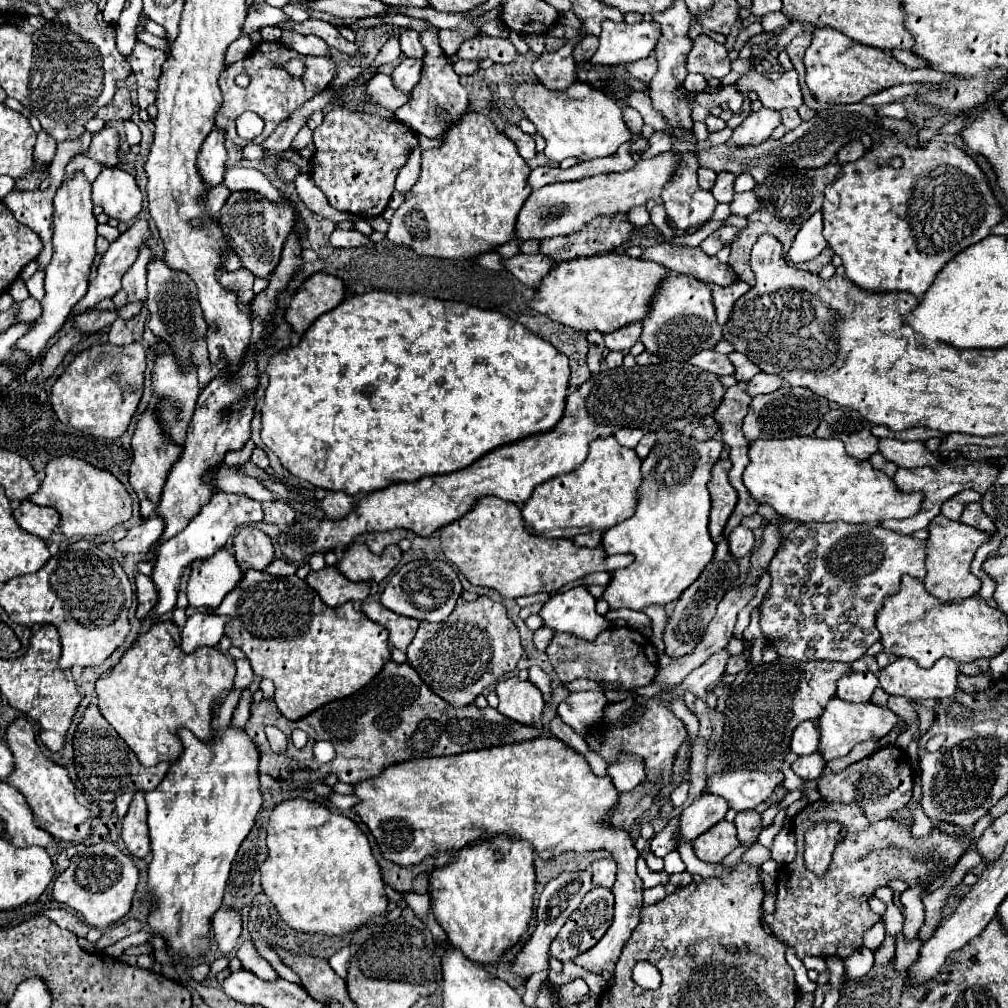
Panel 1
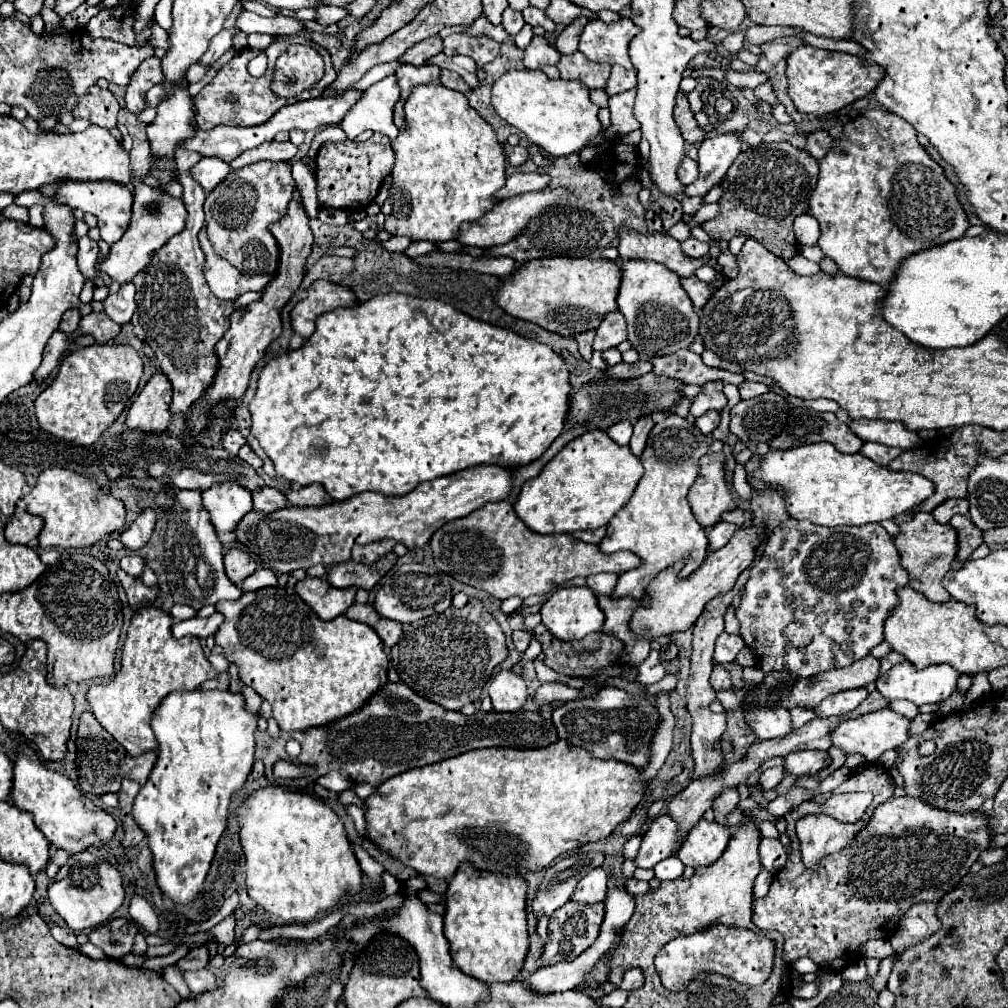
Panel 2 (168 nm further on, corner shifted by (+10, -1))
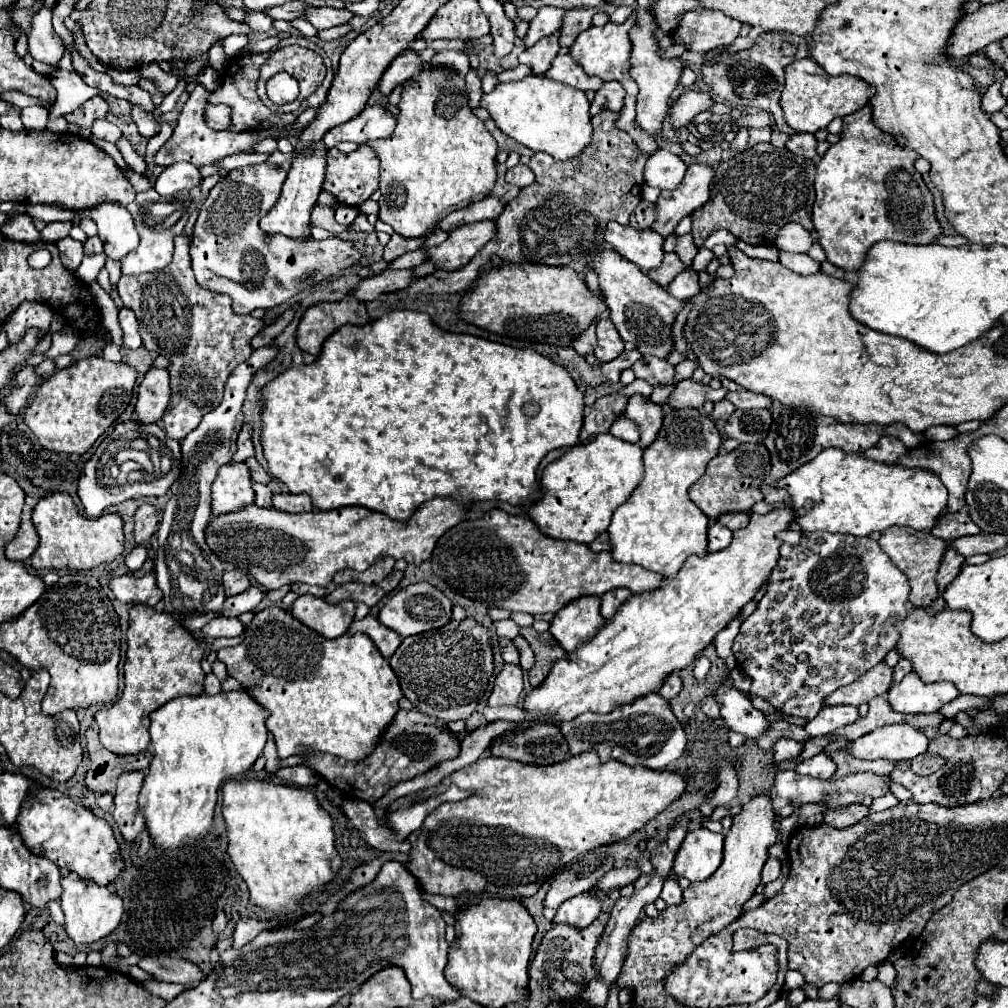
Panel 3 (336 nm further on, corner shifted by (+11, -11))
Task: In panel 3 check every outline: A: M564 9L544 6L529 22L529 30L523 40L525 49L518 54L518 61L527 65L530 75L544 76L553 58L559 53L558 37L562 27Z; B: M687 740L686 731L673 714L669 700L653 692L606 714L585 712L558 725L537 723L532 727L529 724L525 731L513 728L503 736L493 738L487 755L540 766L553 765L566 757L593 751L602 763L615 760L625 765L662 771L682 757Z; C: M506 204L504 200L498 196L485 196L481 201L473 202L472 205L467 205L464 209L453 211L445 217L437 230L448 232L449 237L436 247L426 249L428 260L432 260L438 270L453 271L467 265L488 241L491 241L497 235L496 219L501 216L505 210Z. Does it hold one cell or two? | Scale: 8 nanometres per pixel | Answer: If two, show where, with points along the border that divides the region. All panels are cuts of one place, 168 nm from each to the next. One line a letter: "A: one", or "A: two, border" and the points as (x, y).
A: two, border (559, 32), (556, 31), (553, 34), (544, 36), (531, 46), (525, 47)
B: two, border (557, 725), (567, 743), (570, 755)
C: two, border (495, 220), (486, 219), (468, 222), (448, 232)

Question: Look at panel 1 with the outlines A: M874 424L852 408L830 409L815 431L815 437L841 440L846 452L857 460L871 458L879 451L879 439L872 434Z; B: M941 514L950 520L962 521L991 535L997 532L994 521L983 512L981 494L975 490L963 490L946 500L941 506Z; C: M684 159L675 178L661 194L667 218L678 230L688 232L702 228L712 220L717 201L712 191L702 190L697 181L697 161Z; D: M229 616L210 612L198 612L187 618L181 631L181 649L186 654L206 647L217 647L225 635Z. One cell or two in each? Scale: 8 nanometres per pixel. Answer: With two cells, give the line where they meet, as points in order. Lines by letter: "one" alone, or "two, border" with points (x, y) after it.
A: one
B: two, border (980, 501), (970, 501), (961, 511), (960, 520)
C: one
D: one

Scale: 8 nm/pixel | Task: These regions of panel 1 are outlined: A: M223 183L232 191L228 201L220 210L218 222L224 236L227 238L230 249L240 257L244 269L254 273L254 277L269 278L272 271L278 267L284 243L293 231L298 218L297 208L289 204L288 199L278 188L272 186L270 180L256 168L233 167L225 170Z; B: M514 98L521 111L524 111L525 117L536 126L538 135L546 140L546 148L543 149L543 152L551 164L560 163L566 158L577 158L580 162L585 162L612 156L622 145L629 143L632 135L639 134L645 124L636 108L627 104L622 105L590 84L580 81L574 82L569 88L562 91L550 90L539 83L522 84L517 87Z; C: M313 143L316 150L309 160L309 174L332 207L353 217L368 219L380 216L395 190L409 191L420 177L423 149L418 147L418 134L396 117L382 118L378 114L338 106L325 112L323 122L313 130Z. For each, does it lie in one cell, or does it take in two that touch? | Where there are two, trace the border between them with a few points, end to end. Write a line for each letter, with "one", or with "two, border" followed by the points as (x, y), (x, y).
A: two, border (232, 192), (241, 189), (256, 191), (273, 204), (288, 205)
B: two, border (622, 105), (621, 115), (623, 121), (633, 134)
C: two, border (417, 147), (409, 154), (399, 169), (394, 181), (395, 189)

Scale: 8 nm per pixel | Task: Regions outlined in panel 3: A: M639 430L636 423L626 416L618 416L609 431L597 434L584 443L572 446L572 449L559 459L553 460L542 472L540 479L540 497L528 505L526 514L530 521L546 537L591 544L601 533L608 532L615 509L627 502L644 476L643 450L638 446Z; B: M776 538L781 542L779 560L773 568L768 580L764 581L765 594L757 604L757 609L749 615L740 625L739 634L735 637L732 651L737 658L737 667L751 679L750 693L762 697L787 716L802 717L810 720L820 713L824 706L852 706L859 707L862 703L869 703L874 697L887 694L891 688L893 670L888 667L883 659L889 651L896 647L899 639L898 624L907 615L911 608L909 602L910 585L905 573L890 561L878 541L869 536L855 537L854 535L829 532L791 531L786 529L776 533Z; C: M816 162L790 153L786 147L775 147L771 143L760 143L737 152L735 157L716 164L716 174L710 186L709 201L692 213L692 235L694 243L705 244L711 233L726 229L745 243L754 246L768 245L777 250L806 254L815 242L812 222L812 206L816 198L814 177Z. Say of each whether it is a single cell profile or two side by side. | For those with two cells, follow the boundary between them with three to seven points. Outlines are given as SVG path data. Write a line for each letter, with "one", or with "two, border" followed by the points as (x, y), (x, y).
A: two, border (608, 432), (619, 439), (637, 444)
B: two, border (882, 662), (878, 662), (850, 683), (833, 690), (824, 698), (824, 705)
C: two, border (812, 231), (798, 222), (788, 222), (776, 234), (773, 242), (774, 246)

